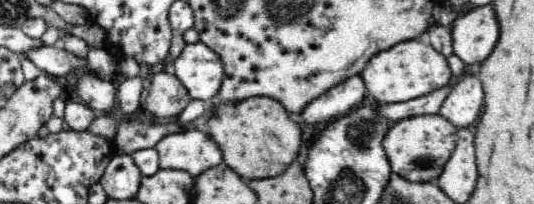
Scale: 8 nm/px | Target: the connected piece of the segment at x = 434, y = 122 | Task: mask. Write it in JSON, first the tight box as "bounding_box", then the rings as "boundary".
{"bounding_box":[382,114,458,182],"boundary":[[[439,114],[416,116],[398,121],[382,142],[392,173],[399,174],[410,182],[436,182],[454,151],[458,140],[458,129]]]}

